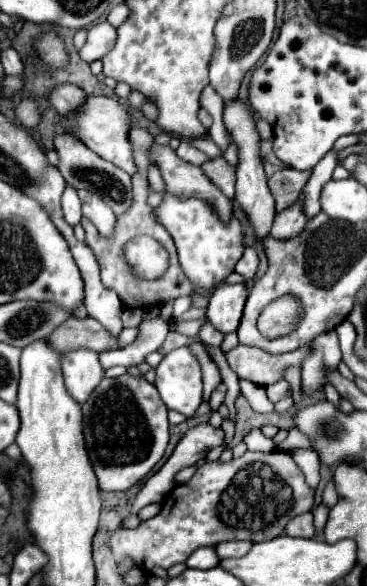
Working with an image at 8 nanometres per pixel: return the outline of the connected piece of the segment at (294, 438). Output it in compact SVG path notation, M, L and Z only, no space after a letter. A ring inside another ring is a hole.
M290 429L290 431L288 431L288 439L286 439L284 443L280 443L278 447L284 449L284 451L298 449L298 447L306 447L306 449L310 449L310 447L312 447L312 441L308 441L308 437L304 437L302 433L298 433L298 429Z

